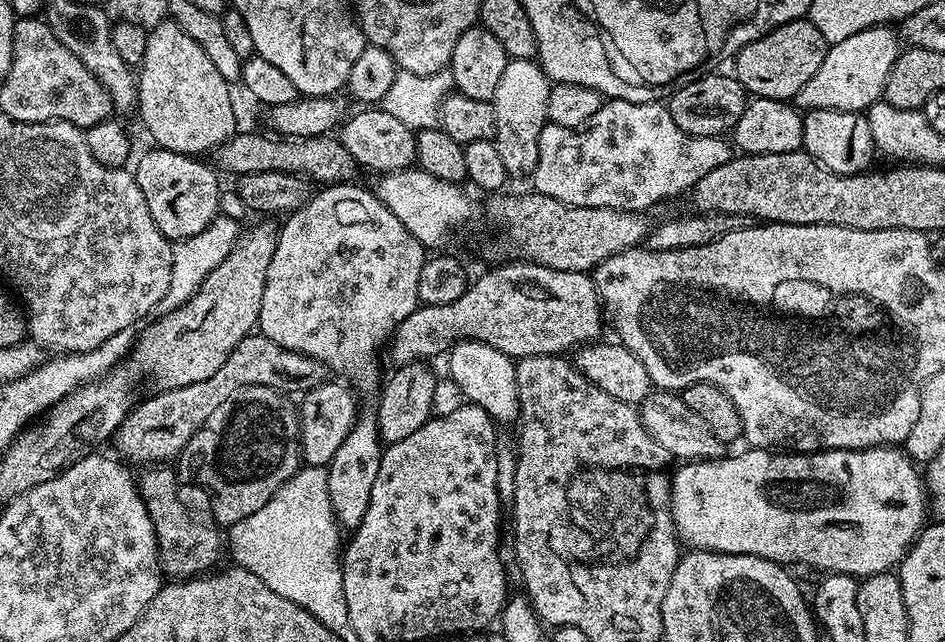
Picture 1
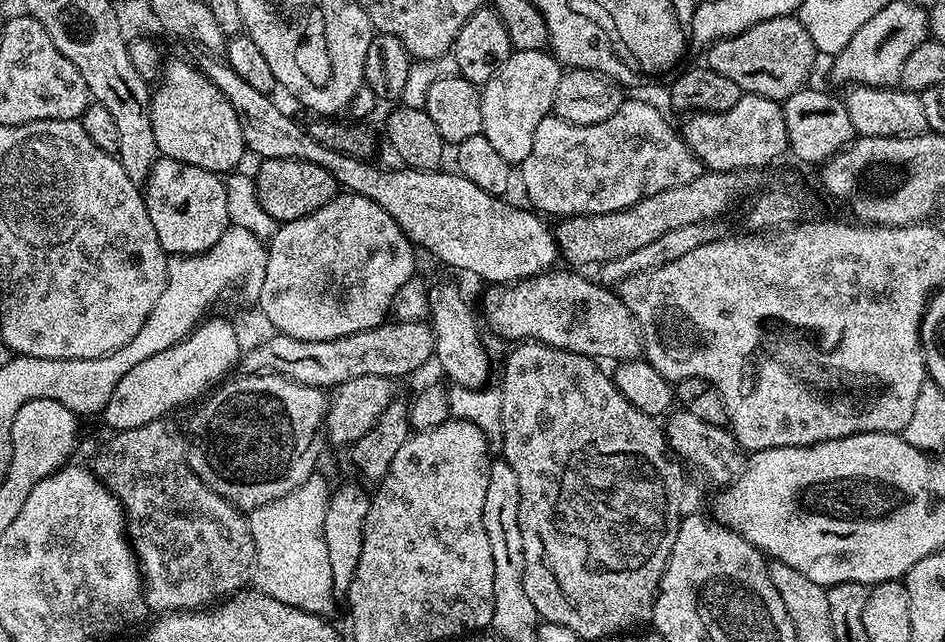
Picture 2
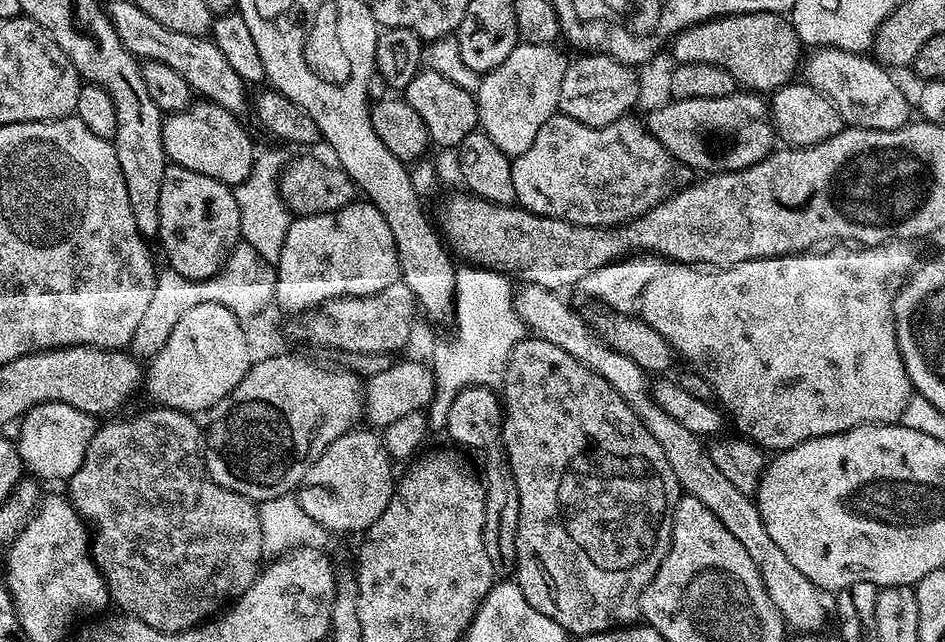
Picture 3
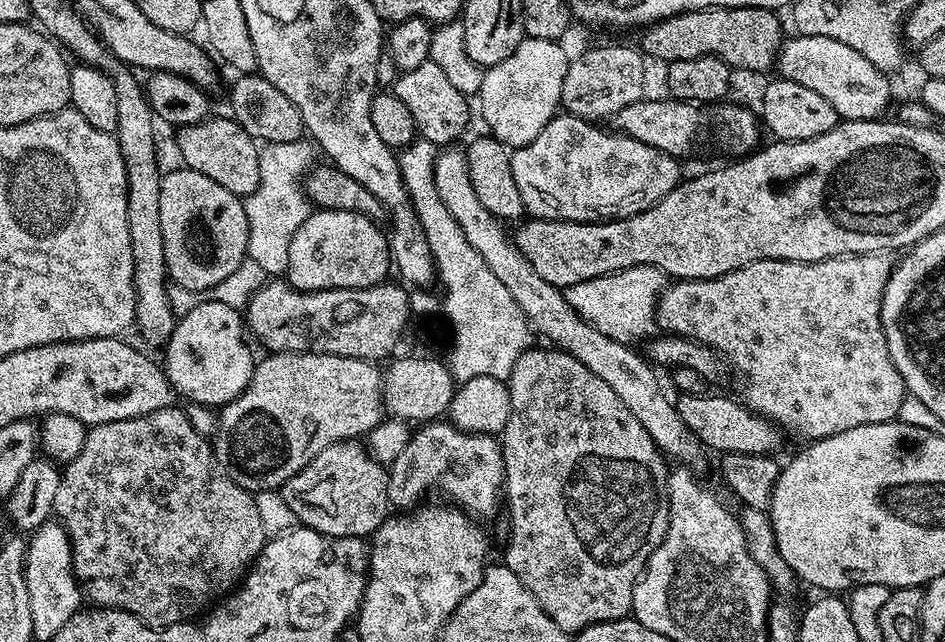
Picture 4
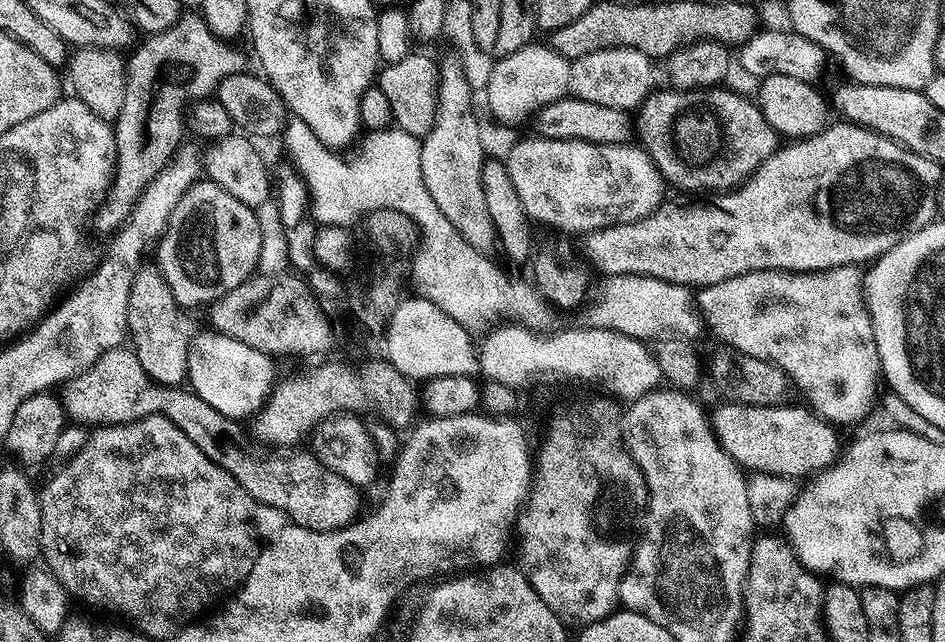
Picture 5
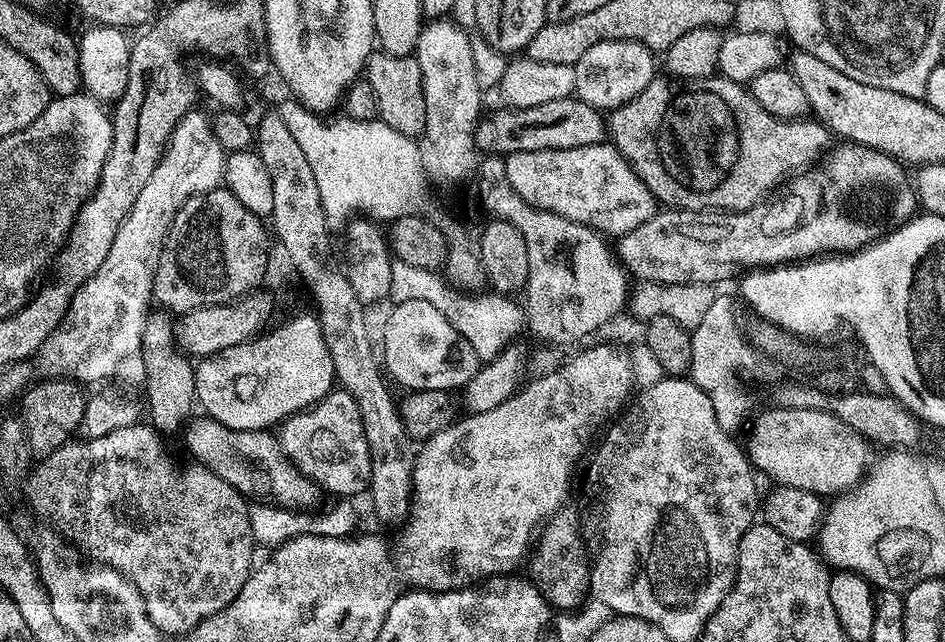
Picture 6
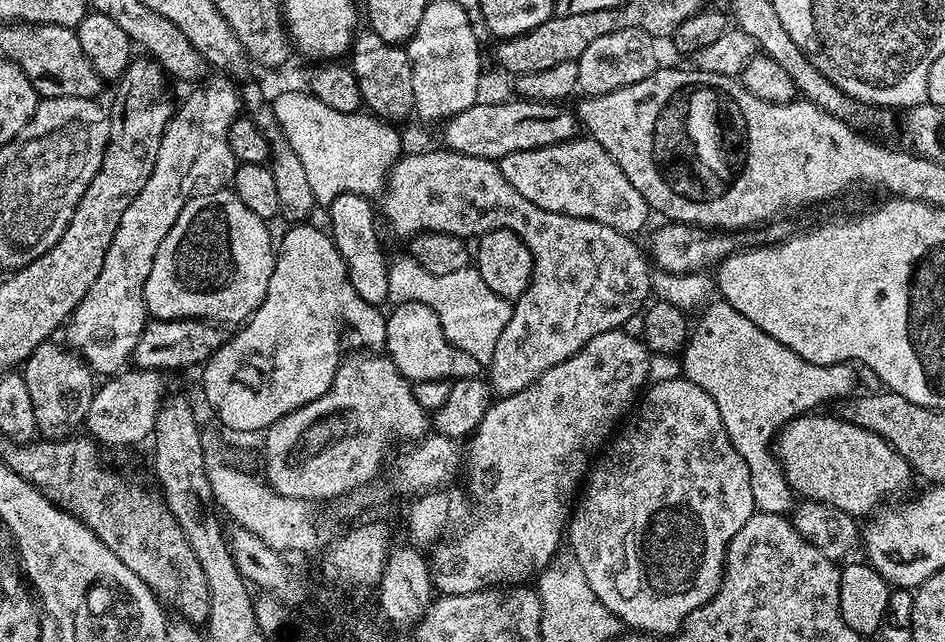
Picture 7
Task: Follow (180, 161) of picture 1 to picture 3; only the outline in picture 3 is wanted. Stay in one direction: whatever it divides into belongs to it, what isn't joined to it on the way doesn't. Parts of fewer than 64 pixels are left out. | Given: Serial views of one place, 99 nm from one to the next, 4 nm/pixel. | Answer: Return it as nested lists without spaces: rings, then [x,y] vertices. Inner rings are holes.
[[[169,163],[162,178],[162,195],[158,198],[158,222],[160,223],[158,243],[164,247],[164,256],[168,259],[165,260],[167,267],[182,274],[182,278],[209,280],[223,268],[228,253],[241,243],[235,191],[214,178],[206,178],[206,174],[194,174],[194,170],[186,170],[177,164]]]

